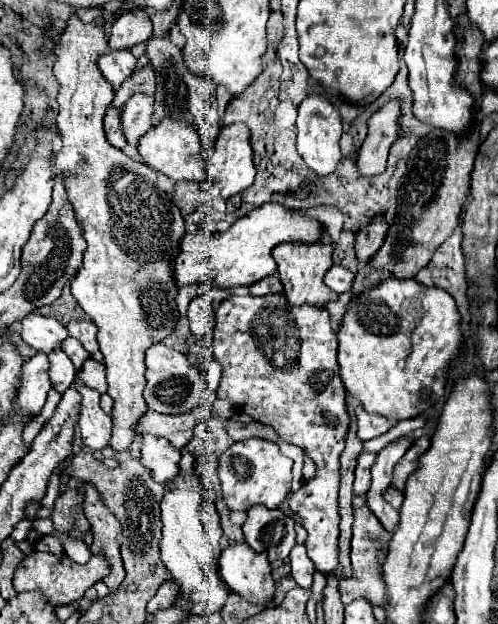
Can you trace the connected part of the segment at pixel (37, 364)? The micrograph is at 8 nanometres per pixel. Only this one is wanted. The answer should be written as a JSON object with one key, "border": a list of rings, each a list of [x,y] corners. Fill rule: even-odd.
{"border":[[[36,353],[24,365],[22,387],[20,387],[20,407],[26,413],[38,415],[46,403],[46,395],[52,389],[48,377],[48,355]]]}

